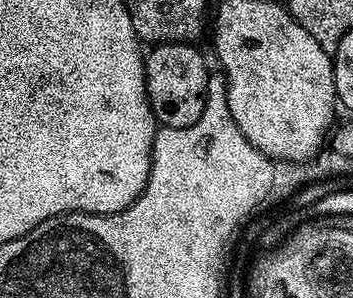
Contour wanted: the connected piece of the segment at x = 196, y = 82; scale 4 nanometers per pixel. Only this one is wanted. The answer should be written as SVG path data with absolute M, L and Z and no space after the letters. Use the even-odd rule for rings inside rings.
M159 43L145 55L147 97L161 127L195 125L203 113L211 68L197 49L188 43Z

